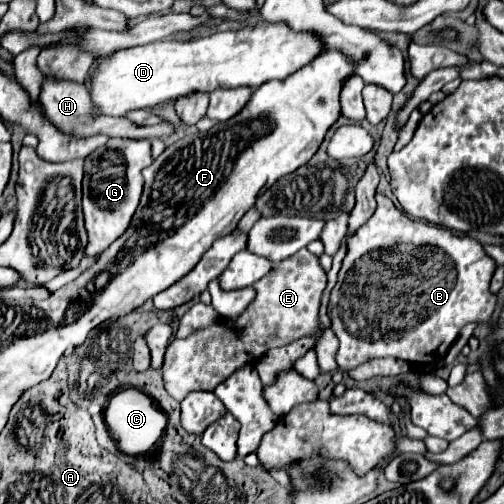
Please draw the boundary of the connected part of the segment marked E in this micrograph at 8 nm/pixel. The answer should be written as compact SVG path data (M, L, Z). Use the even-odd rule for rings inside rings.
M307 248L279 262L271 274L261 278L255 288L255 298L249 308L235 319L220 317L209 328L199 328L187 338L173 338L163 362L165 390L171 398L183 400L193 390L213 392L233 372L245 364L255 364L269 348L285 346L301 336L313 334L319 326L319 302L327 284L327 274Z

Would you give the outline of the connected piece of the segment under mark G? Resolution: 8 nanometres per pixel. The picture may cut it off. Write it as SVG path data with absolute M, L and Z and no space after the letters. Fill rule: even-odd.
M109 138L109 142L85 158L85 176L83 176L83 214L85 214L85 228L89 232L87 256L99 256L113 240L117 240L133 212L137 210L141 190L143 190L143 176L141 170L153 162L151 158L151 140L129 140L129 138Z

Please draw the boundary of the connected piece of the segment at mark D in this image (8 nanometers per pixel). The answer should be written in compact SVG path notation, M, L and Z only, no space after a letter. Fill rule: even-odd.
M261 22L257 26L245 26L237 32L217 32L207 38L189 40L189 42L151 42L145 46L135 46L121 50L97 64L89 76L89 94L93 102L93 116L125 116L125 112L137 108L151 108L155 104L175 100L193 92L213 92L217 88L259 88L269 80L285 80L291 72L297 72L301 66L309 64L319 52L323 52L323 42L315 32L295 32L285 22Z

